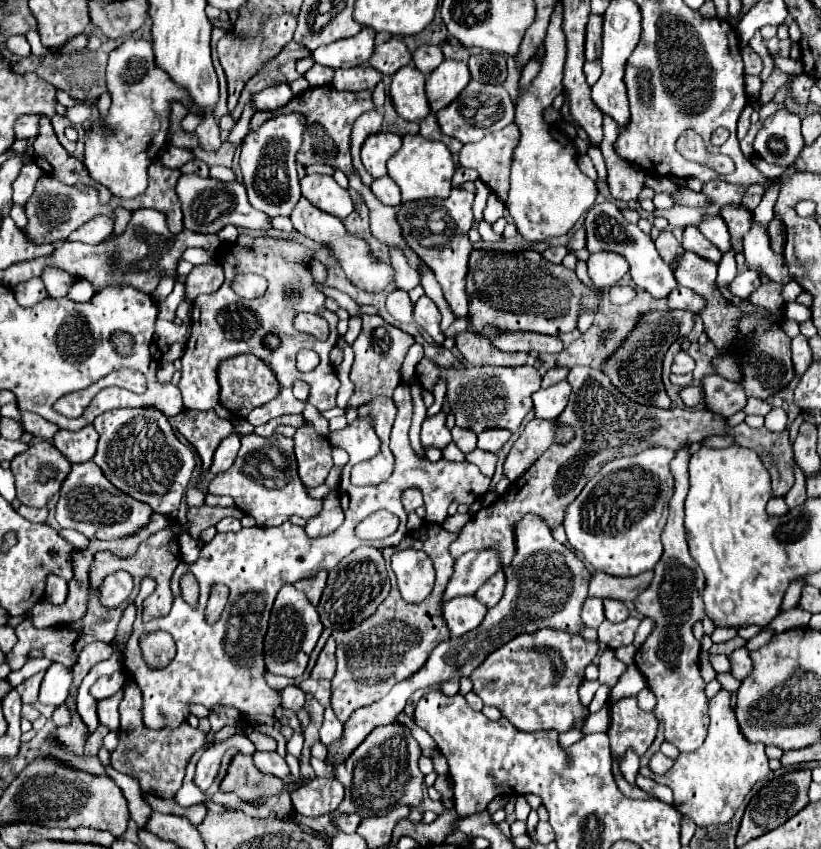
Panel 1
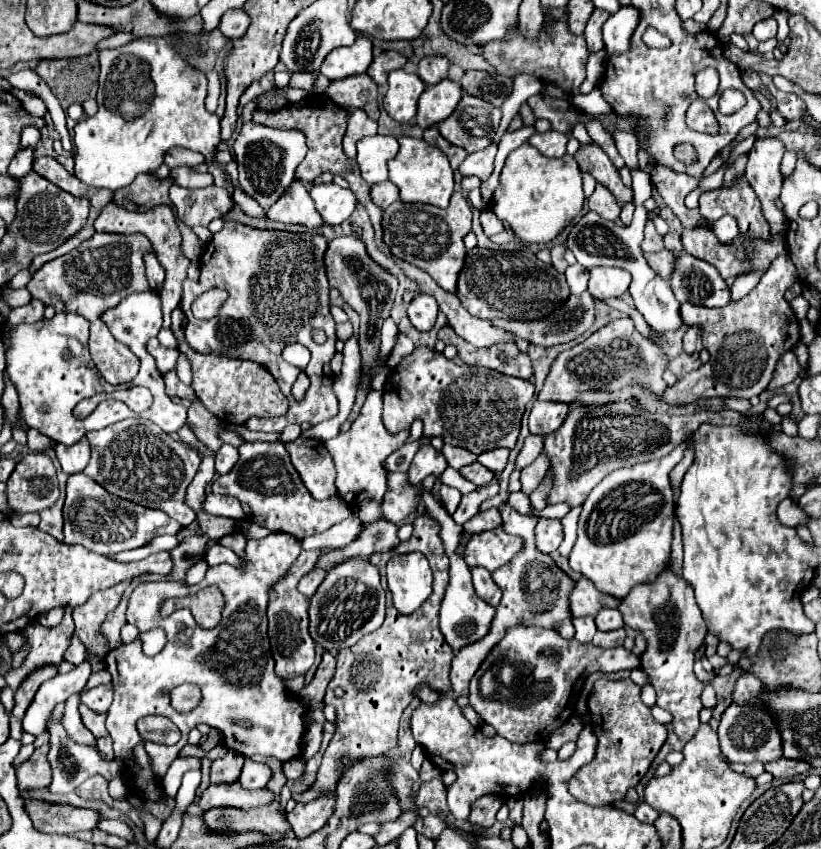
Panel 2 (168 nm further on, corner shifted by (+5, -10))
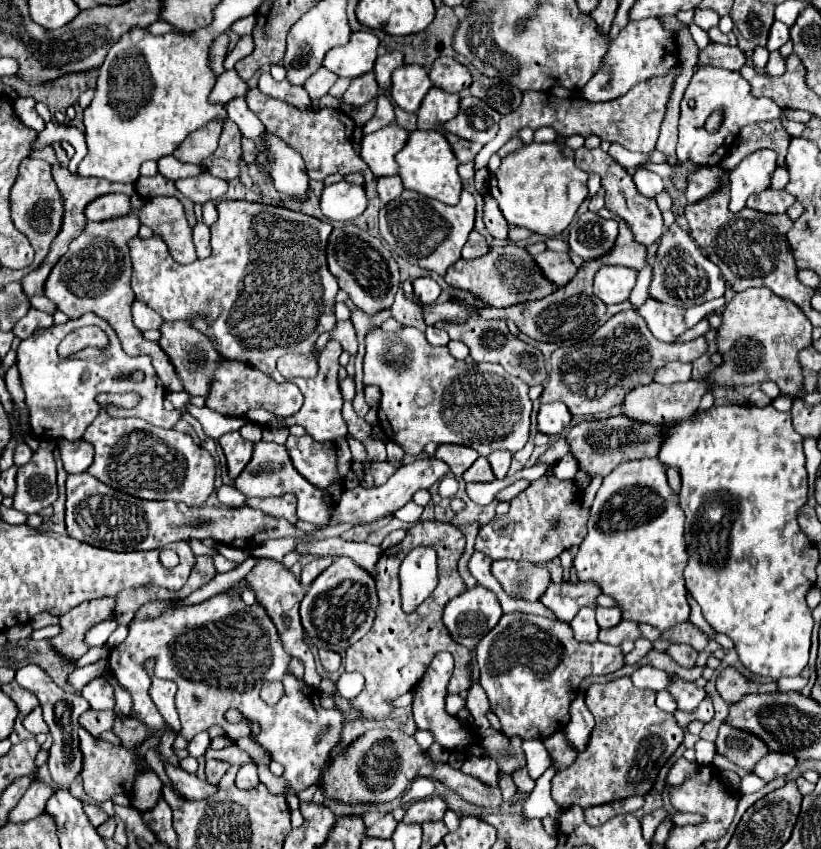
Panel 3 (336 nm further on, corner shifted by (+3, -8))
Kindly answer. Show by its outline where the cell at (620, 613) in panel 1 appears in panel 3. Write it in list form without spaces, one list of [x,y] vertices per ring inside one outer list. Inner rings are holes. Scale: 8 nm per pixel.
[[[597,608],[597,624],[599,628],[611,628],[615,624],[619,624],[623,618],[621,618],[621,612],[619,608]]]

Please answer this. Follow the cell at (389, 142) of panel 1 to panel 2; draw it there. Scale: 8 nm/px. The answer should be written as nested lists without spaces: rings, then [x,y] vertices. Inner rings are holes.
[[[367,136],[357,144],[357,162],[361,176],[367,184],[377,184],[387,180],[387,160],[391,160],[399,150],[395,136]]]

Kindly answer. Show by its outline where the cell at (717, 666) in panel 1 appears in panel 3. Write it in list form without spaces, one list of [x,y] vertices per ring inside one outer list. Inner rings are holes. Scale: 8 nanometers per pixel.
[[[671,644],[666,653],[676,663],[685,668],[693,668],[698,657],[698,653],[687,644]]]

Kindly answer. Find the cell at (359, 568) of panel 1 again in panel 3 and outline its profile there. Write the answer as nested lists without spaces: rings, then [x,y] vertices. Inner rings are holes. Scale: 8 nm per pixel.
[[[337,558],[325,572],[321,572],[301,602],[301,624],[307,638],[325,650],[335,650],[341,656],[349,646],[359,642],[373,626],[377,612],[377,590],[373,576],[359,568],[349,558]]]

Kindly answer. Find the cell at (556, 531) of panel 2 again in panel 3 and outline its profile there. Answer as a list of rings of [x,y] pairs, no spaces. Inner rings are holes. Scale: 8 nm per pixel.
[[[539,478],[535,482],[529,484],[527,490],[523,490],[517,498],[511,500],[511,508],[507,514],[503,516],[495,516],[489,524],[485,524],[477,538],[475,538],[475,550],[483,552],[485,556],[493,558],[493,560],[501,560],[501,558],[511,558],[511,560],[527,560],[527,562],[549,562],[551,558],[559,556],[563,550],[571,548],[571,546],[579,546],[587,534],[585,522],[587,522],[589,510],[585,510],[581,506],[581,496],[577,496],[575,486],[571,480],[561,482],[557,478]]]

